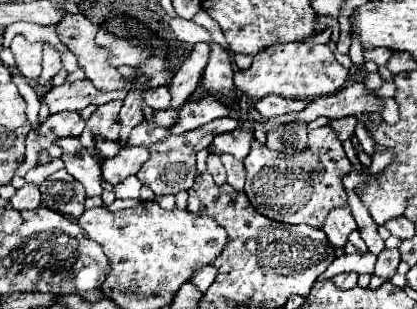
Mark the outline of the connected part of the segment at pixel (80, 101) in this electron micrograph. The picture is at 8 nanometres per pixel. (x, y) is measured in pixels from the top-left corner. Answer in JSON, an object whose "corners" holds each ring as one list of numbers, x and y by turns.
{"corners":[[84,79,84,81,76,81,72,85,62,85,62,87,52,87,50,91,46,91,40,101,42,105,48,107,50,113,56,113,56,111,80,111,84,109,86,105,94,103,94,105,104,105,112,99,124,99,126,93,130,91,130,83,134,79,128,79,128,87,124,91,114,91,114,93,102,93,102,91,96,91,96,87,92,85,92,81]]}

